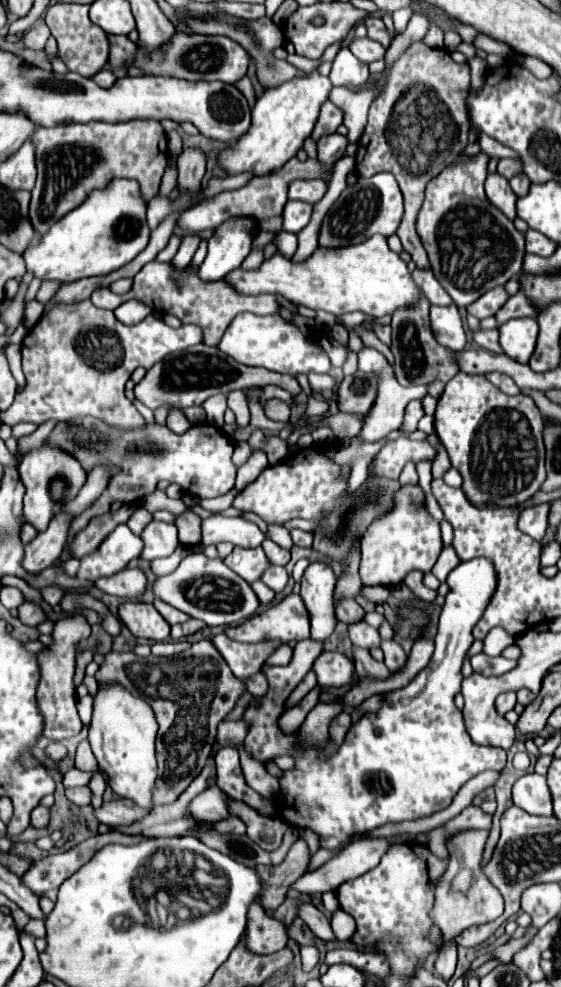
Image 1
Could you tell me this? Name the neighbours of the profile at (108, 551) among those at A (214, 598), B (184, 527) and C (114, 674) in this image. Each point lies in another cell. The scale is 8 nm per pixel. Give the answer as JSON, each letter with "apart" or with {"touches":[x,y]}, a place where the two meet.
{"A":"apart","B":"apart","C":"apart"}

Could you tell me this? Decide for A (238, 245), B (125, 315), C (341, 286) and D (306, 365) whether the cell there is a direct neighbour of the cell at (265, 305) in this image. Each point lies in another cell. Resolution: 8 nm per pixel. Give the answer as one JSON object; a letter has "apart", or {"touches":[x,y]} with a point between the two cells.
{"A":{"touches":[205,281]},"B":{"touches":[137,300]},"C":{"touches":[246,293]},"D":{"touches":[242,312]}}

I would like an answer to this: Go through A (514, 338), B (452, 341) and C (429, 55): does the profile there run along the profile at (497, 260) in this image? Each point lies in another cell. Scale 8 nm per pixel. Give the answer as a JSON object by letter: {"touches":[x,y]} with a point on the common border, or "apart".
{"A":"apart","B":{"touches":[456,305]},"C":{"touches":[420,208]}}

